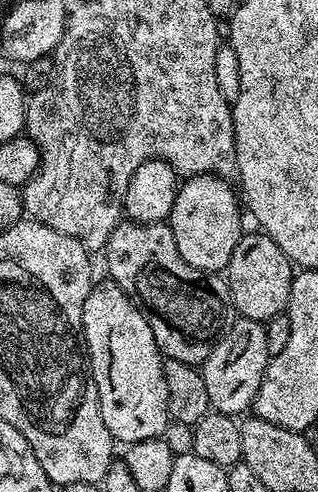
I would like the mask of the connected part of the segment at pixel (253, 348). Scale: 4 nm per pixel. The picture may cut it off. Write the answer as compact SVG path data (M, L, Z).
M248 317L233 320L232 326L220 336L202 366L206 395L210 395L212 409L229 415L247 414L258 395L258 387L262 387L269 360L264 325Z

